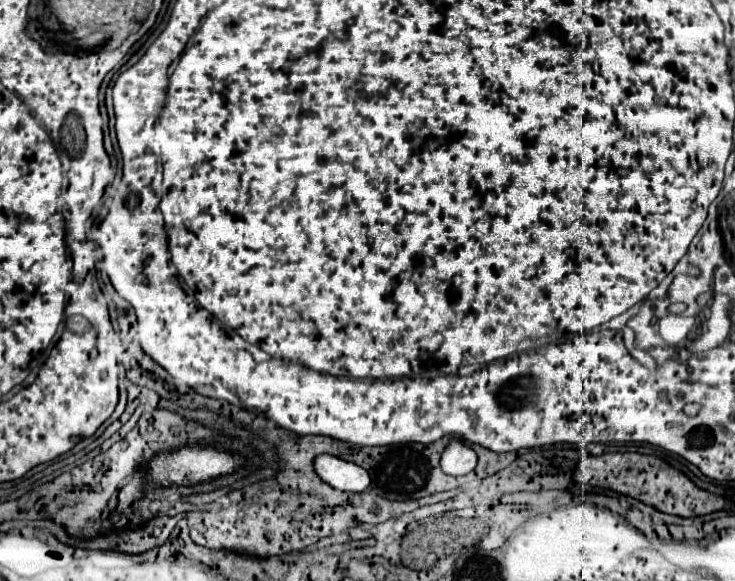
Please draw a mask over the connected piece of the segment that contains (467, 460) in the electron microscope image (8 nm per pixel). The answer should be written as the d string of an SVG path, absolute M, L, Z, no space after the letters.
M453 440L441 456L441 468L445 474L451 476L469 474L475 466L477 466L477 454L461 440Z

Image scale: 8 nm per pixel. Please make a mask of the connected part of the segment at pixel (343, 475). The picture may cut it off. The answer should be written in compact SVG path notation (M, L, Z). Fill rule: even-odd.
M329 454L317 456L315 472L319 474L319 478L323 482L327 482L335 490L343 490L343 492L365 492L371 482L365 468L361 468L353 462L345 462L341 458L329 456Z

